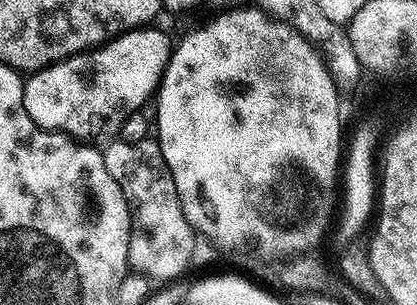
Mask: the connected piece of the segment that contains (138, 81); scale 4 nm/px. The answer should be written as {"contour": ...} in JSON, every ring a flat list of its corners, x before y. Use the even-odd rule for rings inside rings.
{"contour":[[155,25,125,31,114,39,107,40,100,47,81,51,68,59,58,59,34,72,26,80,23,104,27,106,29,117,33,117,33,121,47,131,59,131,62,135,69,135,80,141,99,141,95,139,101,138,102,135,114,136,127,117,136,114,142,108,139,106,156,94,162,69,166,66,168,49,169,42,167,43,166,37]]}

